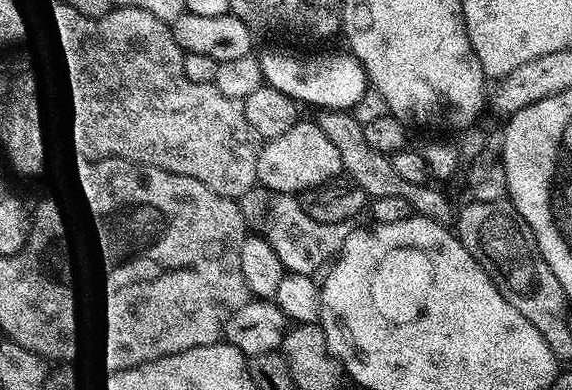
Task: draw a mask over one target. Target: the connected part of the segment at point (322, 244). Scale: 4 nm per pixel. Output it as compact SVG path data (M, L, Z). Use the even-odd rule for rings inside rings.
M273 194L269 196L270 200L267 204L269 208L269 218L273 222L273 226L277 230L281 230L283 245L276 247L277 255L280 257L281 263L284 264L286 271L293 274L314 275L317 270L322 267L324 269L342 250L343 244L346 243L348 236L351 236L357 228L355 220L340 221L339 224L322 224L317 220L308 217L302 210L300 199L292 194Z

